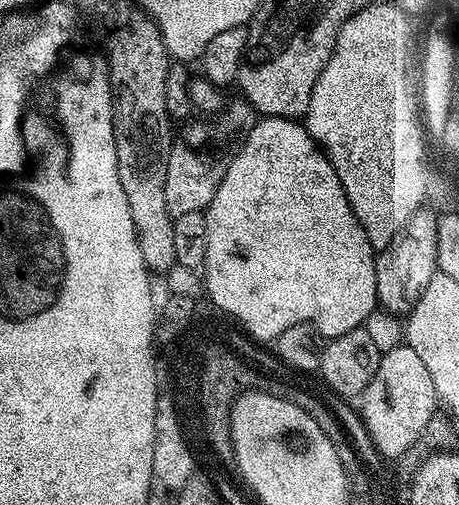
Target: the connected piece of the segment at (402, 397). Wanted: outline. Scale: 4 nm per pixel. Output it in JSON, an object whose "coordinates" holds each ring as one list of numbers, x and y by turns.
{"coordinates":[[408,345,393,347,382,354,379,369,375,369,375,377,371,377,367,389,361,392,359,402,361,419,371,441,378,453,389,461,407,454,416,445,417,438,430,428,439,411,431,373,427,373,427,365,423,365,419,353]]}

